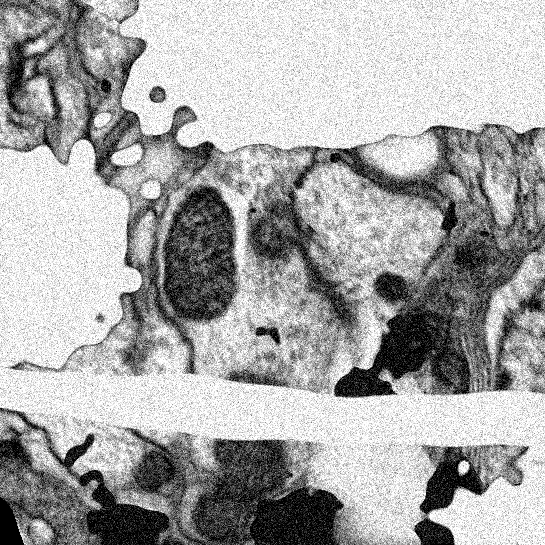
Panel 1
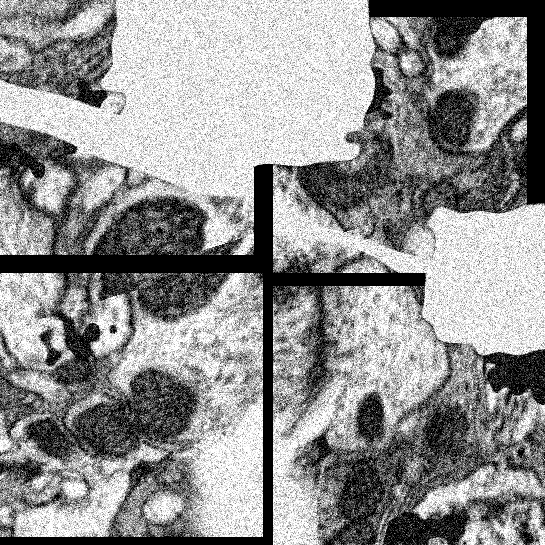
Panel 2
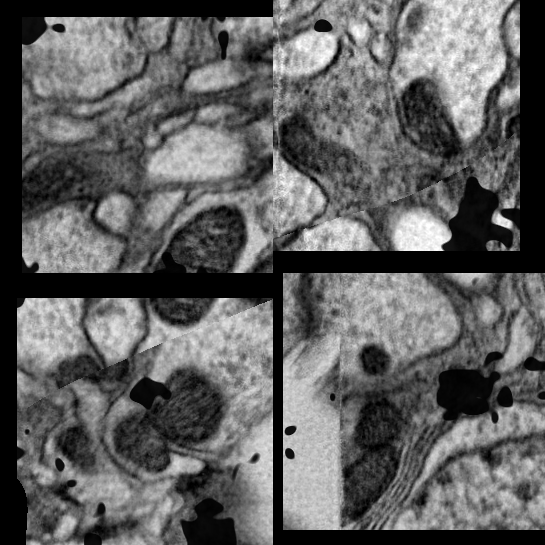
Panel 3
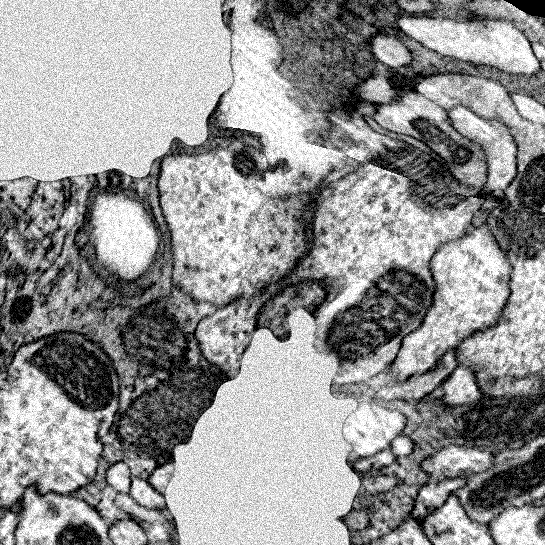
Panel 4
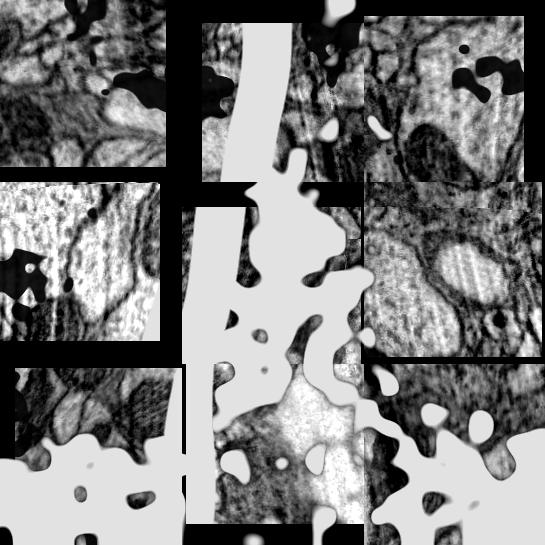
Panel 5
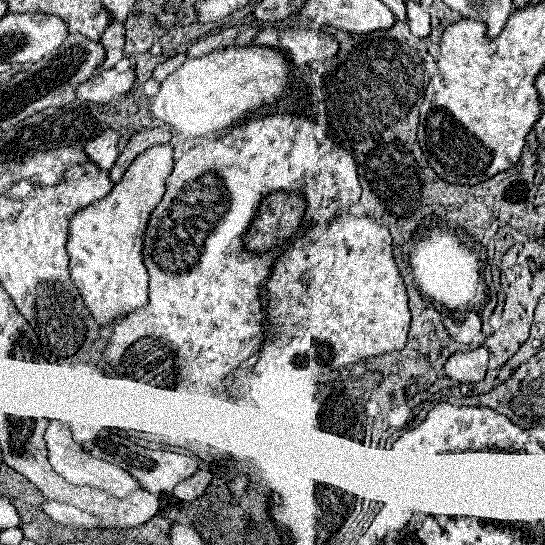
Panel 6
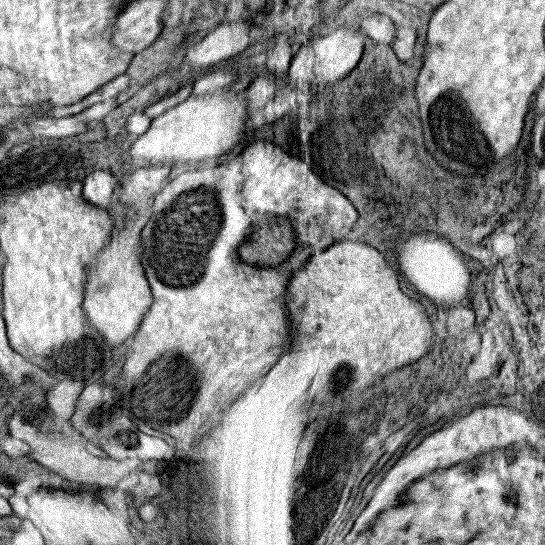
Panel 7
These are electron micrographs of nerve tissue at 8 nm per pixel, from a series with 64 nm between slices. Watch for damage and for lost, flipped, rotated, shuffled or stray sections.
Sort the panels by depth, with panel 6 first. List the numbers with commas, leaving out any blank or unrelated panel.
6, 4, 5, 7, 3, 1, 2

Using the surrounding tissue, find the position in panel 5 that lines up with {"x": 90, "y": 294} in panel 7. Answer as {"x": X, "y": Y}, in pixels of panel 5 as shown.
{"x": 78, "y": 263}

